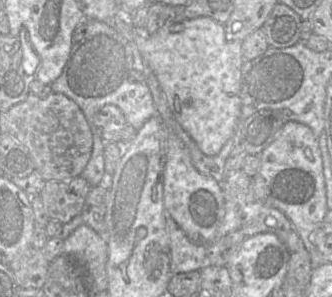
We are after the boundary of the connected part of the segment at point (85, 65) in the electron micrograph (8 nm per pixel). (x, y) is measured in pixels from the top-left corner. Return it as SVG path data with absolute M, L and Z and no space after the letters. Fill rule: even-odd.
M87 20L83 38L72 44L71 52L61 75L52 82L52 92L61 93L73 100L85 115L93 134L91 157L81 176L93 186L102 182L105 174L104 152L106 141L94 125L96 113L105 105L118 106L123 112L127 124L137 131L157 110L145 81L131 82L129 73L134 70L134 57L128 47L128 40L107 23L98 20Z

